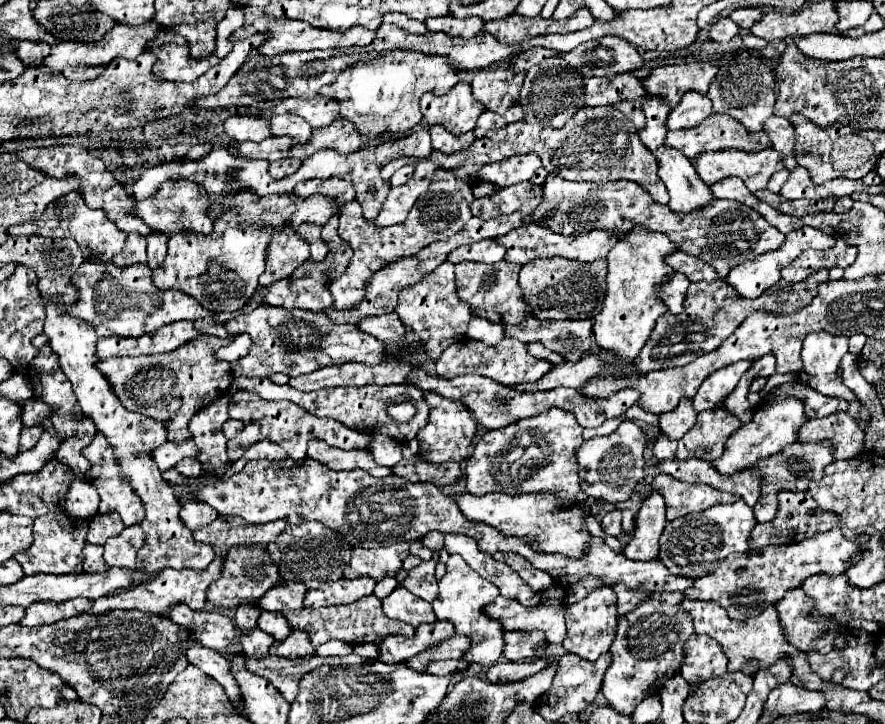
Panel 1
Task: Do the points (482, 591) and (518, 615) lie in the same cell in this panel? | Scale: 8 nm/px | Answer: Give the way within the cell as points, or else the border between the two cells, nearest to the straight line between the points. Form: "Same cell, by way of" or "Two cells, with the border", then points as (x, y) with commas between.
Two cells, with the border (500, 594), (494, 601), (488, 602), (483, 607), (483, 611), (484, 616), (487, 616), (490, 620), (495, 620), (500, 624), (500, 628), (504, 632)

